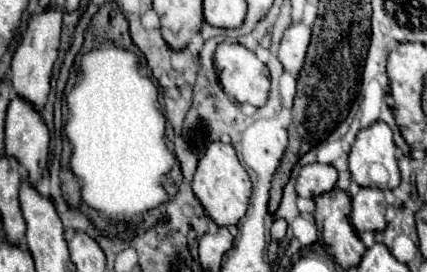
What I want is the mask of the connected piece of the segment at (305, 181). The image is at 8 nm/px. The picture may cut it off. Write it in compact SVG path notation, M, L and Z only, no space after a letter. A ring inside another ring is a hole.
M313 162L301 168L297 178L297 194L315 198L319 194L325 194L335 188L337 182L337 170L331 164Z

